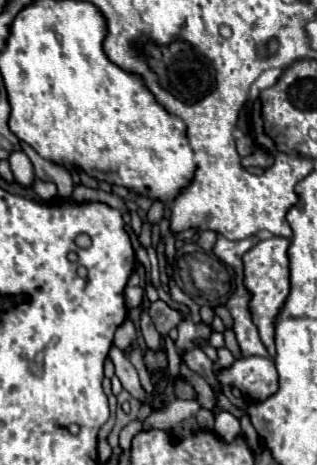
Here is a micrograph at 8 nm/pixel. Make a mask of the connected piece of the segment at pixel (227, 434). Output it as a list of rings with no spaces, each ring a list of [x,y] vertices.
[[[219,411],[215,415],[215,433],[223,441],[233,441],[241,433],[239,419],[233,413],[229,413],[229,411]]]

